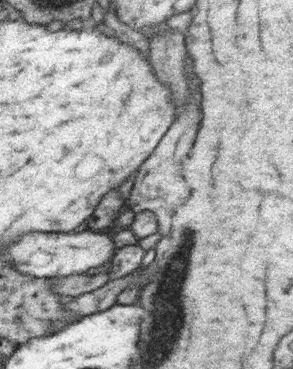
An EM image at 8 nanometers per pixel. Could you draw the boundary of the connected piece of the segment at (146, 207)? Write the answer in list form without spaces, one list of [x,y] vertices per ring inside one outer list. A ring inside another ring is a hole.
[[[187,55],[184,65],[187,75],[190,75],[190,91],[192,91],[192,103],[188,103],[186,111],[174,121],[174,125],[168,128],[166,135],[160,140],[152,151],[152,155],[140,165],[135,178],[135,182],[130,192],[130,196],[126,199],[125,206],[132,209],[136,214],[141,211],[152,212],[157,217],[159,233],[169,235],[171,233],[171,221],[174,212],[178,207],[184,205],[188,201],[190,188],[184,180],[184,161],[189,157],[192,143],[196,139],[196,131],[198,131],[198,123],[202,119],[200,113],[200,89],[198,89],[198,79],[192,71],[191,57]]]

